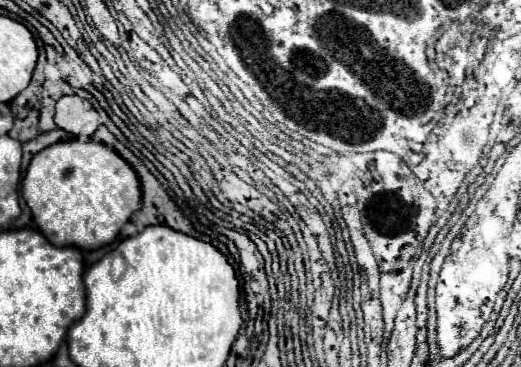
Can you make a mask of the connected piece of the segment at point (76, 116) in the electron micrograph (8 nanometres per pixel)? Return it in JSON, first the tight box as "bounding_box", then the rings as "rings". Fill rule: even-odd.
{"bounding_box":[55,96,99,138],"rings":[[[63,96],[55,106],[55,124],[71,136],[89,138],[99,128],[99,116],[79,96]]]}

